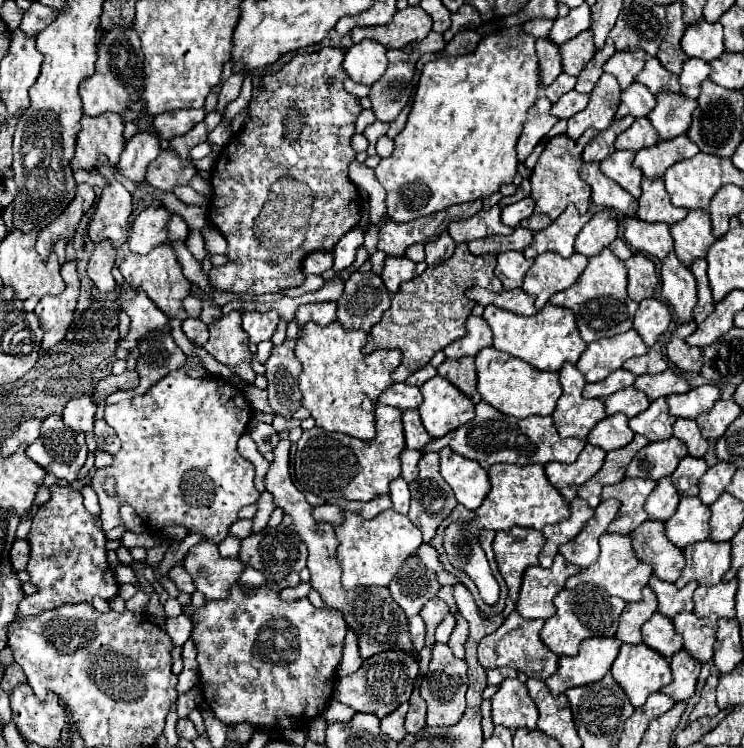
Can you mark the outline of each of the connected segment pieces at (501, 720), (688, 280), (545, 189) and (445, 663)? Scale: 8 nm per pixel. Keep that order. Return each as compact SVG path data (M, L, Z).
M505 678L491 696L491 716L495 724L511 730L533 730L537 724L537 706L525 684L517 678Z
M669 252L669 256L663 260L663 268L661 268L661 280L663 280L663 288L661 288L661 298L675 310L679 324L691 322L691 312L695 306L695 278L691 274L689 268L685 268L675 252Z
M589 128L581 134L581 138L571 140L565 134L553 136L545 150L541 152L533 172L531 172L531 198L535 200L535 214L547 214L551 220L555 220L569 204L575 204L581 214L587 212L589 200L591 200L591 186L581 180L579 168L583 164L581 154L583 148L597 136L597 130Z
M435 644L429 670L421 684L421 696L427 702L427 724L429 726L451 726L457 722L465 710L465 692L467 692L467 664L453 656L447 644Z

